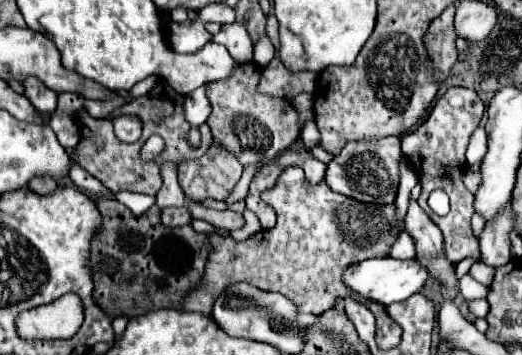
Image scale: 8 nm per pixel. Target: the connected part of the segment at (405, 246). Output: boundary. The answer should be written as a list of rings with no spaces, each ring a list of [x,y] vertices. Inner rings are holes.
[[[403,230],[401,236],[397,238],[397,242],[393,244],[391,248],[391,256],[397,259],[413,259],[416,257],[416,251],[414,247],[413,238]]]

